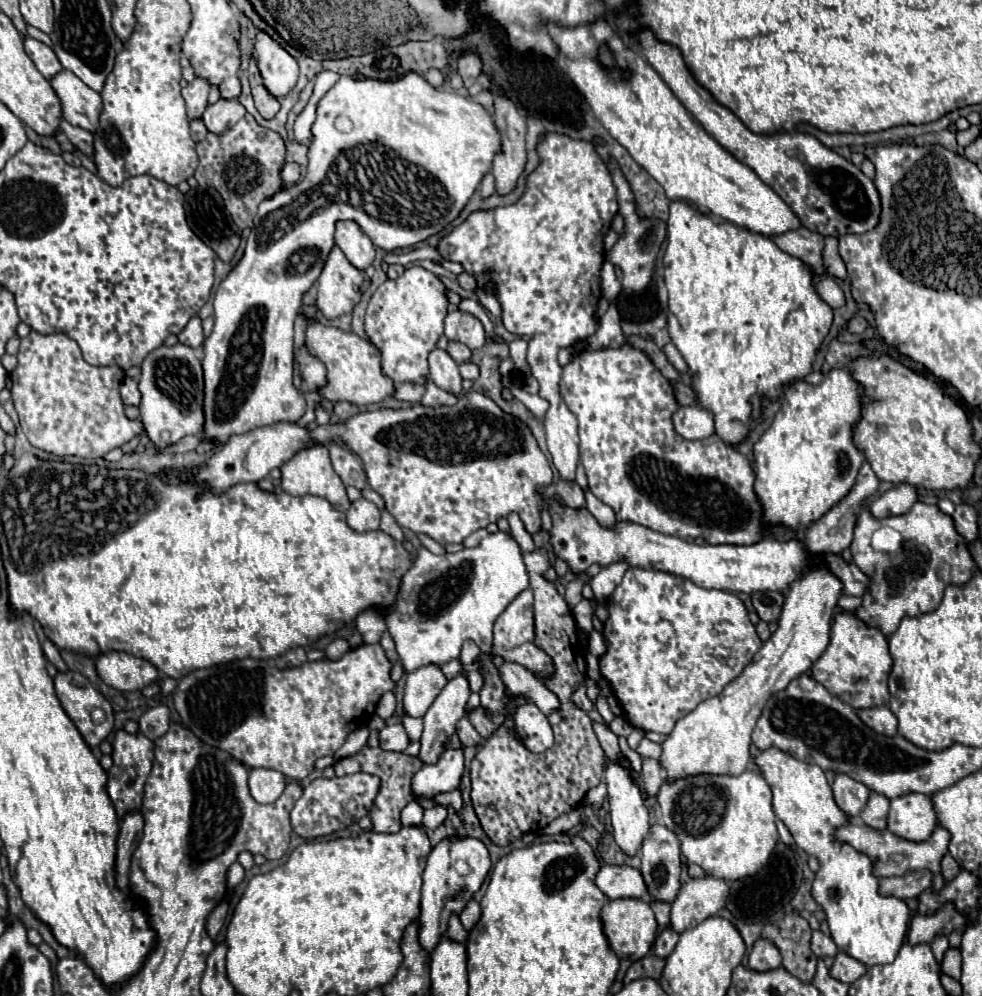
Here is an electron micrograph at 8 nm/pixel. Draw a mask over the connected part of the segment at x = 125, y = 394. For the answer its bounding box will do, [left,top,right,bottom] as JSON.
[121,378,139,406]

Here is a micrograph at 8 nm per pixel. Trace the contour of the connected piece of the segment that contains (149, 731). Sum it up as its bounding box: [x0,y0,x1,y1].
[139,706,169,740]

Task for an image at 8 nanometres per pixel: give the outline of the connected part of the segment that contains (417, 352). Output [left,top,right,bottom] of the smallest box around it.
[365,266,447,386]

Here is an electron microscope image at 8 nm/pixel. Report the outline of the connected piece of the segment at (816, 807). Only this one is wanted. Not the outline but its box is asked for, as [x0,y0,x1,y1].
[755,748,909,966]

